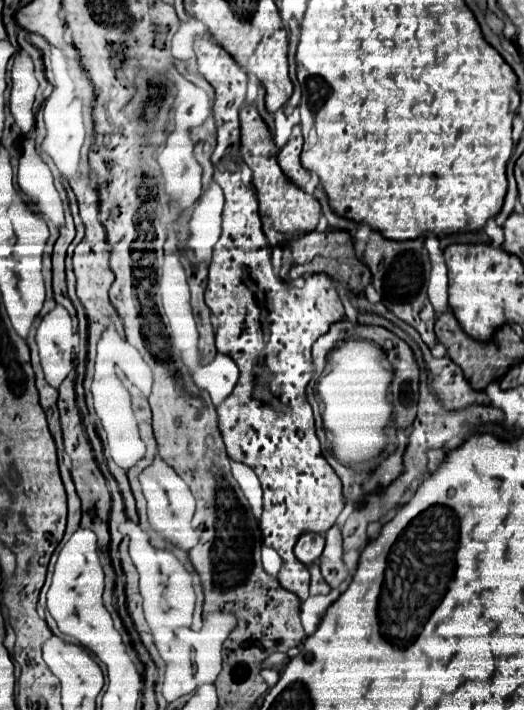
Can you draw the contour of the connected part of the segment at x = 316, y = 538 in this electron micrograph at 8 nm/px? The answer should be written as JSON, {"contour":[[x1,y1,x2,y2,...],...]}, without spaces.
{"contour":[[307,532,307,534,303,534,297,540,297,544,295,544,295,556,297,556,299,562,309,566,309,564,313,564,321,556,323,546,325,546,325,538,321,534]]}

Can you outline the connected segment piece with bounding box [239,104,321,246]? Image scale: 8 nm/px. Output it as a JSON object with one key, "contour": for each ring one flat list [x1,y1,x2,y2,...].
{"contour":[[247,104,245,108,241,108,239,116,241,116,241,158,253,170,253,186,257,192,263,232,269,240,269,246,283,244,309,230,315,230,321,216,321,204,313,194,307,194,303,188,293,184,281,170,277,162,277,152,279,152,277,144,273,140,271,130,259,116,255,104]]}

